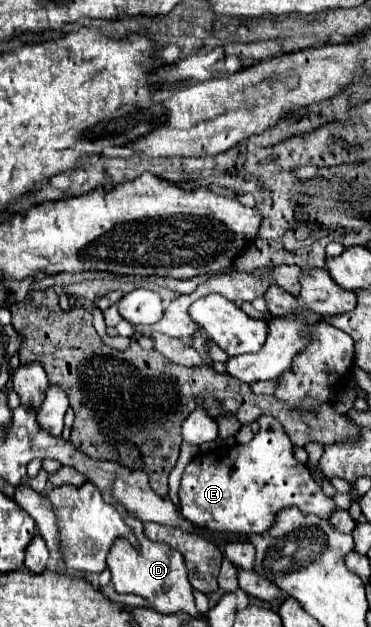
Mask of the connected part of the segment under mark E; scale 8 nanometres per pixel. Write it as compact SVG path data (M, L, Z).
M268 414L260 416L256 422L260 430L248 444L220 446L210 452L202 452L190 460L190 464L184 468L180 490L178 490L184 518L208 530L242 532L242 534L262 534L264 530L270 530L270 526L276 520L276 514L282 508L292 508L292 506L302 510L302 514L314 514L318 518L328 520L330 514L334 514L336 504L332 498L328 498L322 492L320 484L312 478L308 466L300 466L300 462L294 458L294 446L286 430L282 428L282 424Z

